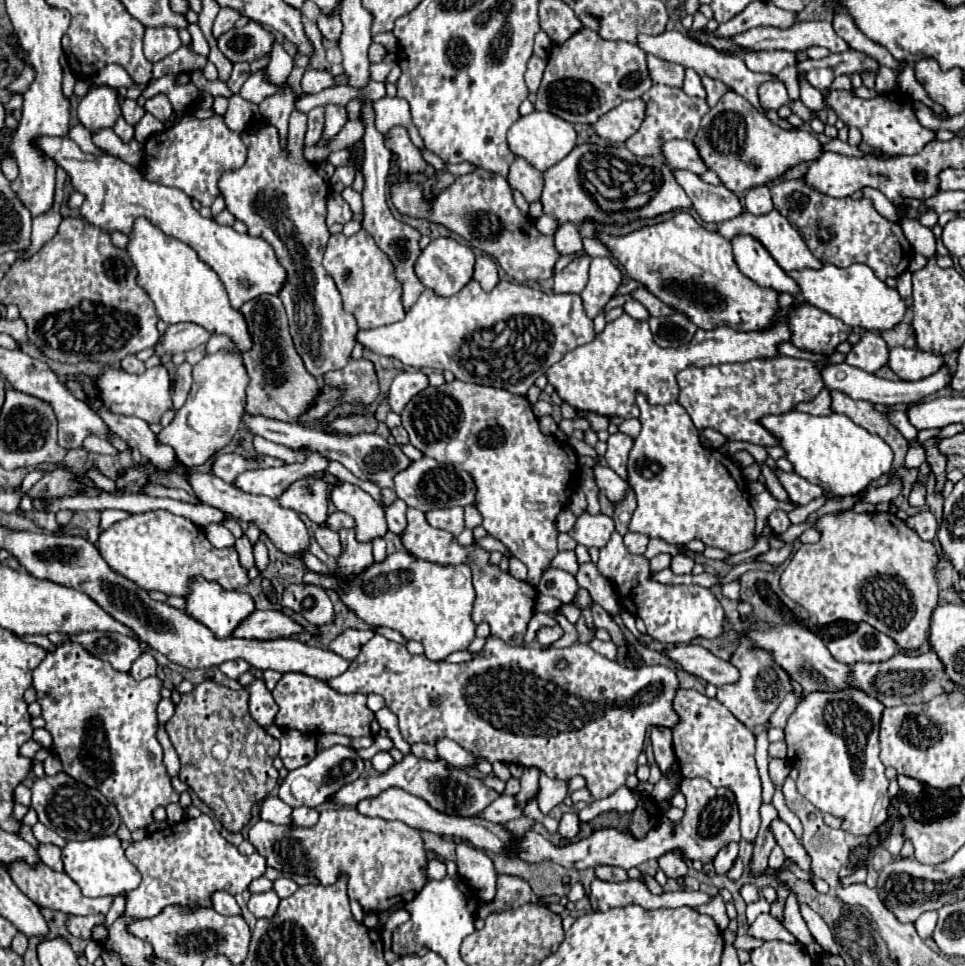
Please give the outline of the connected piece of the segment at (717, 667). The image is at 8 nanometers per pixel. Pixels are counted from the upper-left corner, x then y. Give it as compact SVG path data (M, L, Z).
M680 644L670 650L664 650L664 654L670 660L678 662L686 672L696 674L714 686L732 684L740 678L740 672L734 664L716 658L710 650L696 644Z

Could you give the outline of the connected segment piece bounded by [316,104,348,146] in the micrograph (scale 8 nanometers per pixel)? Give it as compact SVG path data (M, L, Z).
M334 104L325 106L324 130L322 130L322 138L316 146L326 146L342 130L342 126L346 122L348 122L348 114L346 114L345 107Z

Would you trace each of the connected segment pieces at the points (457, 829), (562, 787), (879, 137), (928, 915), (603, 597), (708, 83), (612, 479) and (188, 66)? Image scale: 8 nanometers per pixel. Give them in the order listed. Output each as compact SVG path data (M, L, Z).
M388 788L384 792L380 792L376 798L366 798L362 802L358 802L356 808L364 816L378 816L378 818L384 818L384 820L400 820L406 826L416 828L416 830L428 830L428 832L434 832L434 834L440 834L440 836L450 836L450 838L456 836L456 838L466 840L472 846L488 850L488 852L504 852L506 844L510 842L510 834L504 828L500 828L498 824L480 820L476 816L464 818L464 816L450 816L450 814L438 812L426 800L406 792L402 788Z
M540 776L540 790L538 790L538 806L544 814L548 814L554 806L562 804L568 796L568 782L566 780L554 780L554 778L542 778Z
M832 90L828 96L828 106L836 110L838 118L846 126L856 126L862 132L862 142L882 154L914 154L920 152L930 140L936 138L934 130L924 128L912 108L912 100L904 94L880 94L870 100L852 96L848 90Z
M924 912L914 924L916 924L916 932L926 940L932 936L934 928L936 928L936 920L938 920L938 914L936 912Z
M594 562L580 564L576 580L578 580L578 586L586 588L590 592L590 596L594 598L594 602L598 602L610 616L620 614L620 606L618 606L618 600L614 596L614 590L610 588L608 580L598 572Z
M702 76L702 84L704 84L704 88L708 90L708 98L706 98L706 100L708 100L708 106L710 106L710 108L714 108L716 102L720 100L720 96L730 90L724 82L714 80L714 78L710 78L710 76Z
M594 466L594 482L600 490L600 494L606 494L610 502L618 502L622 500L622 496L626 494L628 482L622 480L614 470L610 470L608 466Z
M182 45L176 52L170 54L170 56L166 56L160 62L153 64L153 75L150 82L158 80L158 78L166 76L166 74L191 74L195 70L203 70L207 61L207 57L198 55Z

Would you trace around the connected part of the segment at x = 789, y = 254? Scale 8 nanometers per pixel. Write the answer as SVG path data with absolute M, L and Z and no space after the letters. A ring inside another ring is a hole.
M772 210L772 212L762 214L762 216L754 216L754 214L744 212L742 216L738 216L734 220L722 222L718 232L724 238L732 238L736 234L750 234L750 236L754 236L756 240L760 240L764 244L764 248L772 254L772 258L778 262L778 266L782 270L786 270L786 272L790 272L790 270L804 270L804 268L820 268L822 266L822 262L818 258L814 258L814 254L808 250L808 246L800 238L800 234L792 228L792 224L778 210Z

